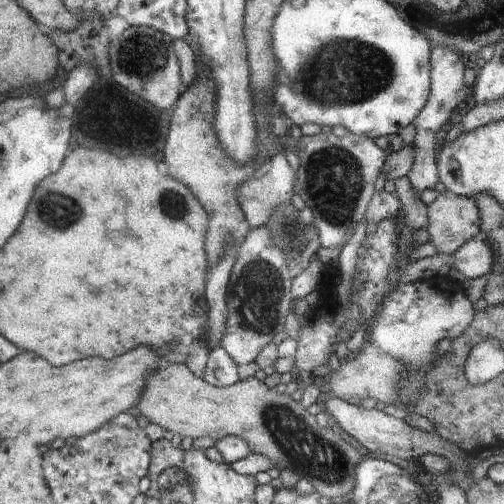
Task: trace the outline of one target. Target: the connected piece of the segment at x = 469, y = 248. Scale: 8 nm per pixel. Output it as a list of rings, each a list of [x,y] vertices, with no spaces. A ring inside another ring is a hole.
[[[471,239],[453,254],[456,257],[453,267],[469,279],[486,276],[488,272],[492,272],[493,270],[493,253],[494,251],[489,246],[488,241]]]

